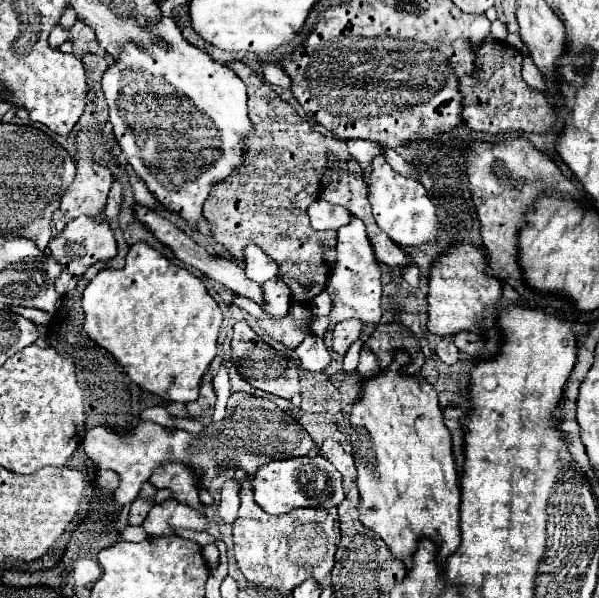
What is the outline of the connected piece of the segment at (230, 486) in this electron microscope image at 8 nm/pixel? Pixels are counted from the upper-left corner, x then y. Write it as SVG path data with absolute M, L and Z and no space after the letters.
M234 477L228 479L222 487L222 493L220 493L222 499L220 499L220 505L218 505L218 515L226 523L236 521L236 511L238 511L238 505L240 505L240 489L242 489L242 483L236 481Z

